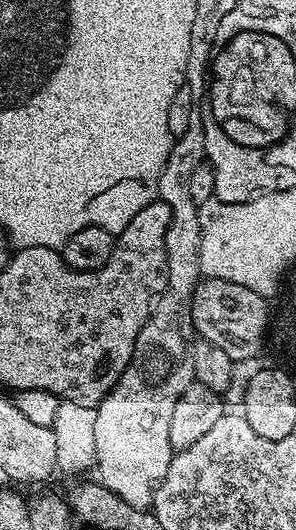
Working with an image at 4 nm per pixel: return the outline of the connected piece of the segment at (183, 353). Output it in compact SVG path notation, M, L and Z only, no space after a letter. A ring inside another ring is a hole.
M194 107L191 111L191 123L187 123L187 131L176 138L173 150L169 153L167 163L163 167L163 175L159 175L158 198L171 207L171 223L167 229L167 271L165 290L157 298L149 318L137 336L133 348L133 357L129 360L128 367L123 371L121 378L107 396L95 406L95 473L100 484L111 491L135 509L149 509L153 504L153 493L159 487L163 475L167 475L167 467L171 463L175 450L169 443L171 431L171 411L175 411L175 403L179 403L179 395L187 391L187 387L194 384L193 358L191 356L190 338L185 338L187 329L187 314L193 301L193 293L203 274L199 263L199 231L198 205L191 199L191 175L195 167L205 161L205 136L203 135L203 119L201 109Z

